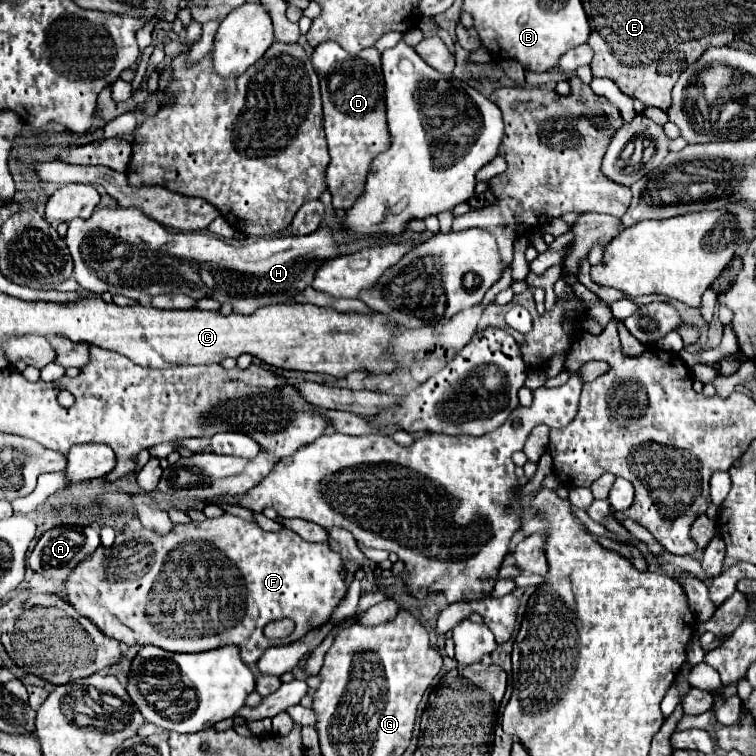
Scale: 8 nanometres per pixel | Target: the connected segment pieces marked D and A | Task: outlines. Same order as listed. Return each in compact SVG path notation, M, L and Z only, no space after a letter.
M327 41L315 49L311 63L321 77L325 135L331 151L331 163L325 173L327 187L333 195L333 207L347 211L365 191L371 161L391 145L391 133L387 131L381 55L375 47L367 47L359 55L349 55L337 43Z
M61 525L61 527L53 527L47 533L43 533L43 537L39 539L39 543L35 545L33 553L29 555L29 567L43 575L45 579L51 581L67 581L67 577L71 575L71 571L85 561L97 547L101 545L99 541L99 533L93 527L77 527L77 525Z

